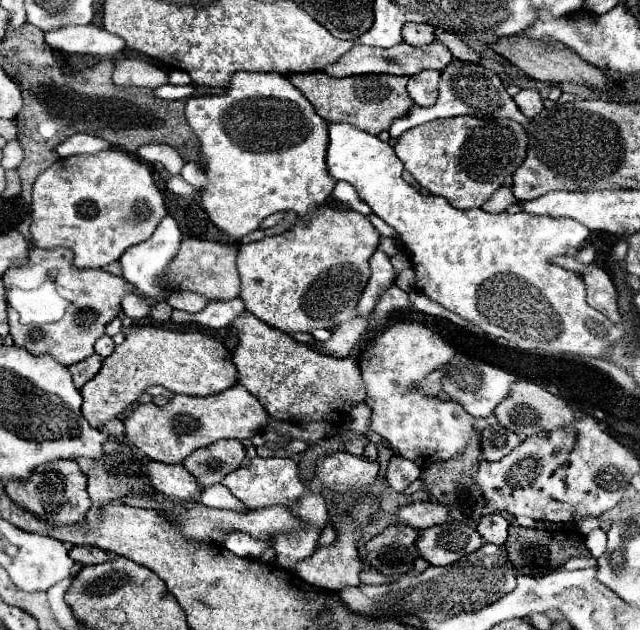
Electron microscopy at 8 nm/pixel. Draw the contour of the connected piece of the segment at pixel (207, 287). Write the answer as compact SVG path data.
M185 238L177 258L169 266L167 282L171 284L173 290L191 290L197 294L203 294L213 300L229 300L229 298L239 298L239 272L235 266L239 248L223 242L213 242L213 240L199 240L199 238Z

